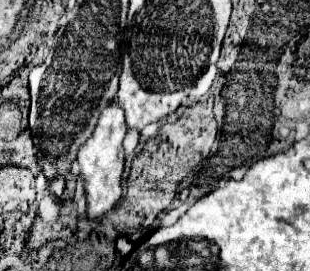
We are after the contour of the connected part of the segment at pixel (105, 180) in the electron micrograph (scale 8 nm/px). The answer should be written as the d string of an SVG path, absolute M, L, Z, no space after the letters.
M115 104L107 106L105 112L101 112L101 118L95 126L93 136L85 142L85 146L77 154L79 162L79 176L85 182L85 194L87 194L87 216L89 220L97 220L111 212L121 196L121 180L123 180L123 168L125 168L125 156L123 156L123 138L125 138L127 126L123 118L123 110Z

